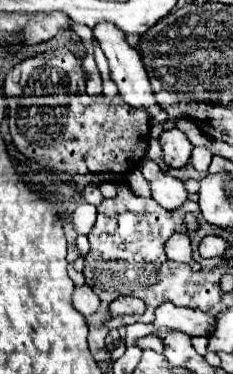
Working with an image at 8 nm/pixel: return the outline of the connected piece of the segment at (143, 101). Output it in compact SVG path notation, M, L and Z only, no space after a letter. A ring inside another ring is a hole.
M97 23L97 27L93 27L93 35L95 39L99 41L99 47L103 49L107 61L109 61L109 69L111 69L111 79L117 83L119 87L119 95L123 97L123 101L131 107L139 107L139 109L145 109L149 113L149 119L151 119L151 125L159 125L159 123L165 123L169 121L171 117L161 109L161 105L157 103L155 95L153 95L153 89L151 89L151 83L149 83L149 77L147 77L147 71L143 67L143 61L141 61L141 55L137 49L133 49L127 41L125 41L125 33L121 33L121 29L117 29L115 25L111 23Z

